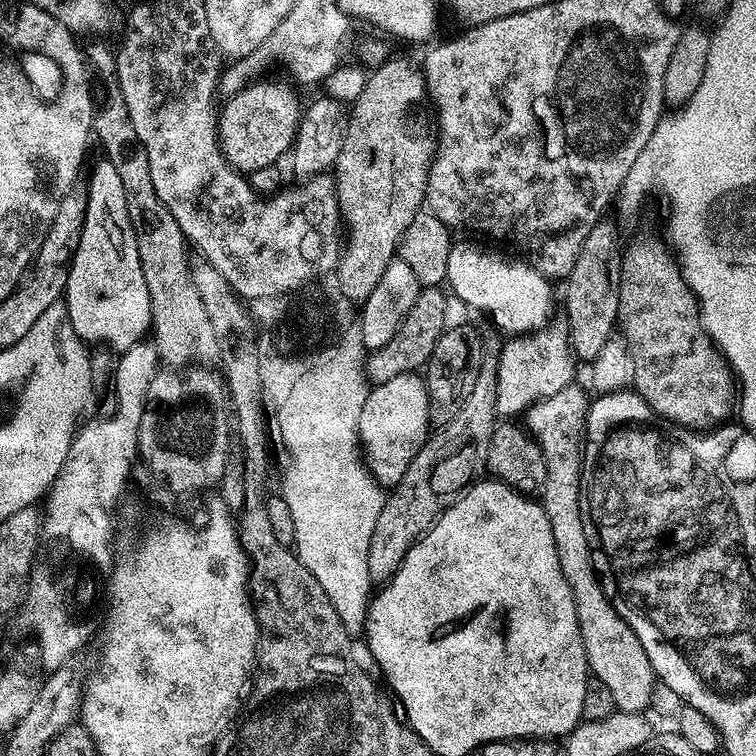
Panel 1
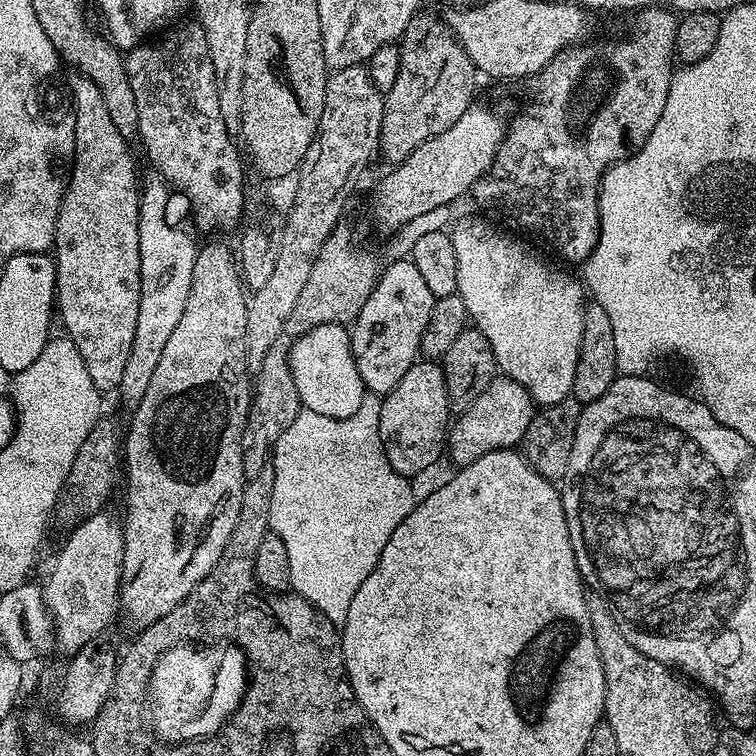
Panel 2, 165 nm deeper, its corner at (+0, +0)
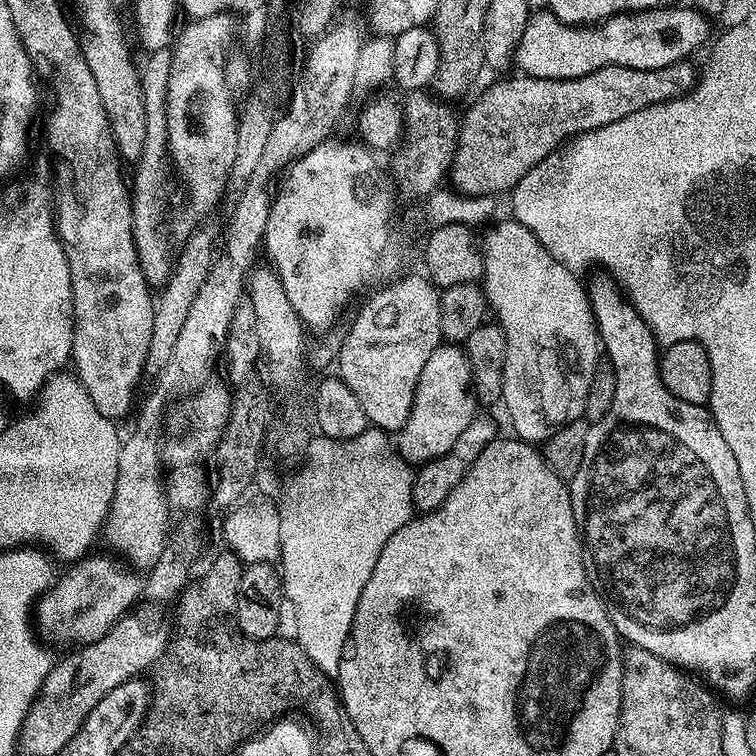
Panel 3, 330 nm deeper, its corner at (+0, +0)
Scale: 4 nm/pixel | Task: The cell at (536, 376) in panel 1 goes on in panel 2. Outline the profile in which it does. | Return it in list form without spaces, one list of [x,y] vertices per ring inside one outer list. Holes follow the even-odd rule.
[[[503,374],[497,375],[495,380],[474,398],[468,408],[455,417],[446,441],[447,451],[452,452],[452,460],[457,469],[464,468],[474,462],[482,454],[490,454],[499,448],[515,449],[521,443],[530,426],[534,415],[534,401],[525,388],[517,380],[510,379]]]

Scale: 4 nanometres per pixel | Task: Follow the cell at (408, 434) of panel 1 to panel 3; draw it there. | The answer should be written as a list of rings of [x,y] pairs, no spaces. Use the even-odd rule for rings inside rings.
[[[441,342],[434,354],[430,354],[426,366],[422,366],[422,374],[418,374],[410,418],[406,418],[406,422],[394,436],[396,451],[406,463],[413,466],[437,460],[452,449],[462,430],[466,430],[466,426],[477,419],[476,408],[478,409],[478,401],[472,390],[470,362],[463,347]]]

